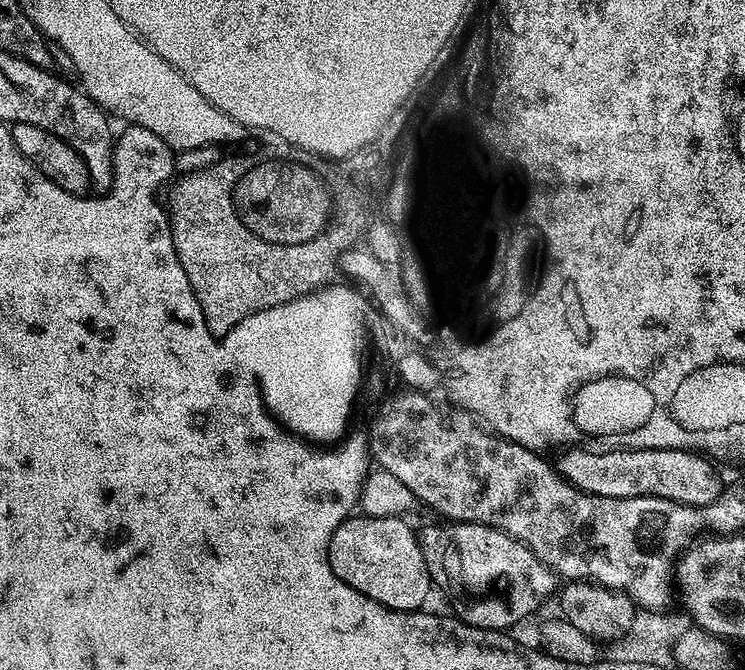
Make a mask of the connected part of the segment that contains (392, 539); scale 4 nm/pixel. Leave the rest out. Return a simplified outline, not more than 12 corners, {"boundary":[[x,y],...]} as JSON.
{"boundary":[[353,514],[334,530],[337,578],[395,612],[434,591],[418,532]]}

